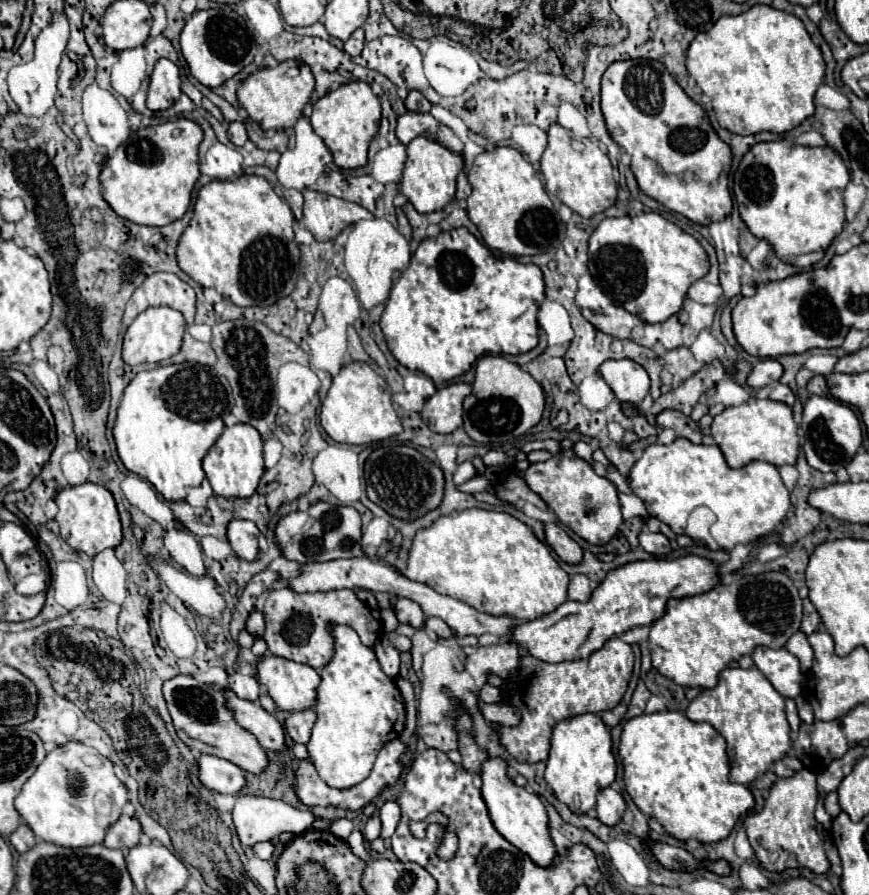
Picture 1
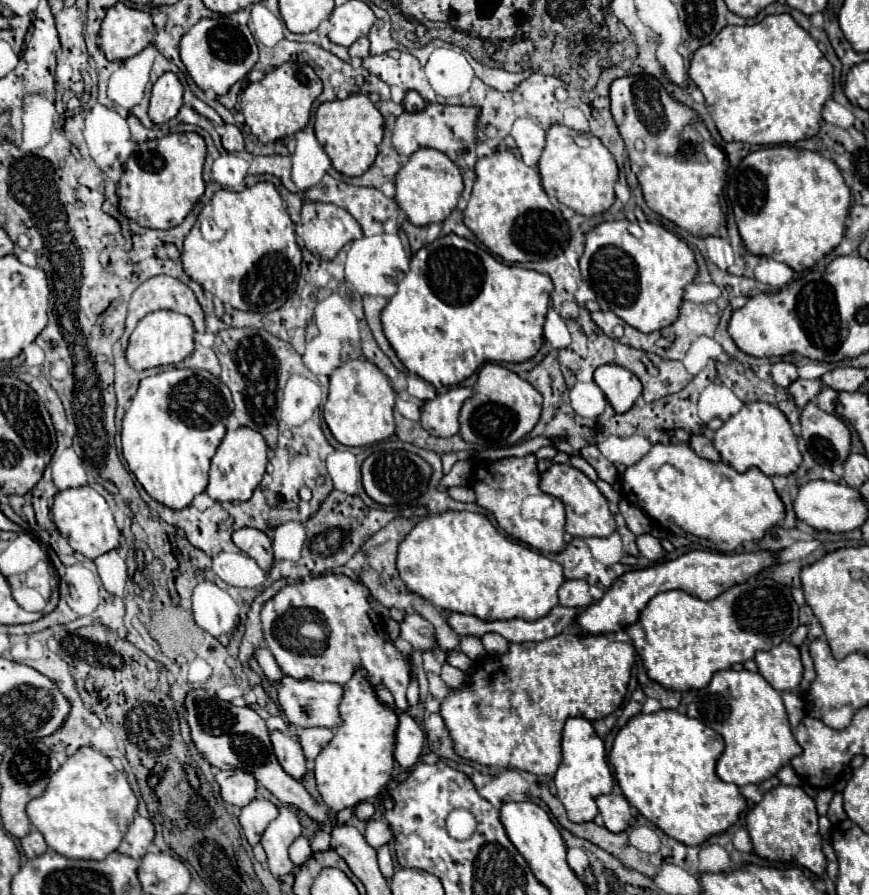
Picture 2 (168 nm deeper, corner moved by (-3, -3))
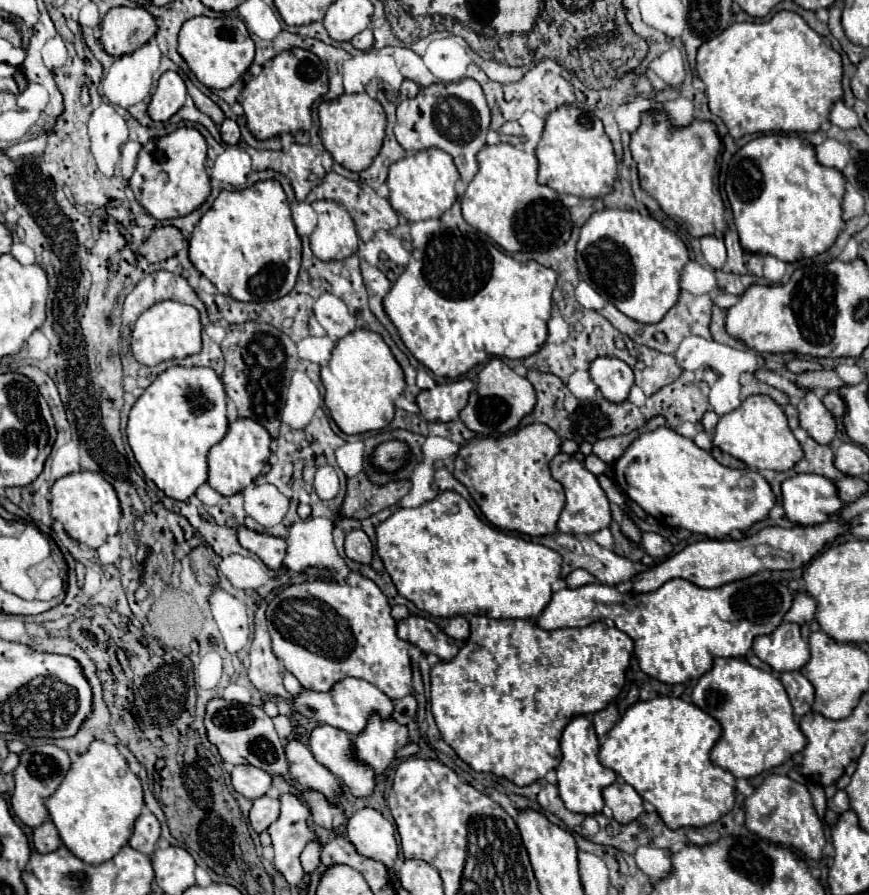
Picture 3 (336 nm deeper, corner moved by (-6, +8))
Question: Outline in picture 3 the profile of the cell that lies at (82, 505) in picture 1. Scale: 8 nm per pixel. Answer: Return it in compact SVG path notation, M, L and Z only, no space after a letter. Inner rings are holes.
M93 470L73 472L63 478L59 478L51 488L51 516L63 524L65 532L75 538L77 542L99 548L109 536L117 534L119 520L121 520L121 508L115 488Z

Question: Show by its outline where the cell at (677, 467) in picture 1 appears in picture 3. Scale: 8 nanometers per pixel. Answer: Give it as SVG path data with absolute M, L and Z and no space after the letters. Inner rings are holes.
M659 426L655 432L639 434L625 454L615 460L615 482L629 500L667 526L685 528L717 540L729 536L733 530L745 532L755 522L767 518L775 496L757 470L721 466L707 450L701 450L689 438L685 438L685 452L681 454L677 444L679 436L681 434L673 428Z

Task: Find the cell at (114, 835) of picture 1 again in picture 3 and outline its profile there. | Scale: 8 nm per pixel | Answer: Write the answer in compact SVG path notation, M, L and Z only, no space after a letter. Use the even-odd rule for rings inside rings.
M145 808L143 814L139 816L137 824L135 824L135 832L129 840L129 846L137 852L143 852L147 856L151 856L157 848L157 840L159 840L159 832L161 832L161 826L159 826L159 820Z

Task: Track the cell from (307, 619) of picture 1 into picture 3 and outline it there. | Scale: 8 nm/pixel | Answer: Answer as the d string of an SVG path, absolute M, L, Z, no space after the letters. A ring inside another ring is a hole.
M351 572L347 582L339 584L339 582L323 582L323 580L315 580L315 582L303 582L303 584L295 584L295 586L289 586L287 590L279 592L267 606L267 622L269 622L269 634L271 634L271 642L273 642L273 652L275 656L285 664L285 668L301 682L303 688L307 690L315 690L315 692L329 692L333 688L333 684L337 684L339 680L343 678L361 678L361 680L367 680L371 684L375 684L383 694L387 694L393 702L395 700L401 700L405 696L409 696L413 692L413 686L411 686L411 660L409 660L409 642L401 640L397 636L397 622L393 620L391 616L391 606L387 602L387 598L383 596L383 592L379 592L379 588L375 588L375 584L371 584L371 580L363 580L363 576L359 576L357 572ZM295 614L301 616L301 620L295 618ZM325 626L325 628L323 628Z

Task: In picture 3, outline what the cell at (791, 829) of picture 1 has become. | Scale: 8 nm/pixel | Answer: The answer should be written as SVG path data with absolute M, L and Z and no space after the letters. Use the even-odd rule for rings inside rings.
M769 774L763 784L745 800L745 826L749 832L795 850L801 850L807 858L821 860L825 846L823 824L815 812L807 786L791 780L789 776Z

